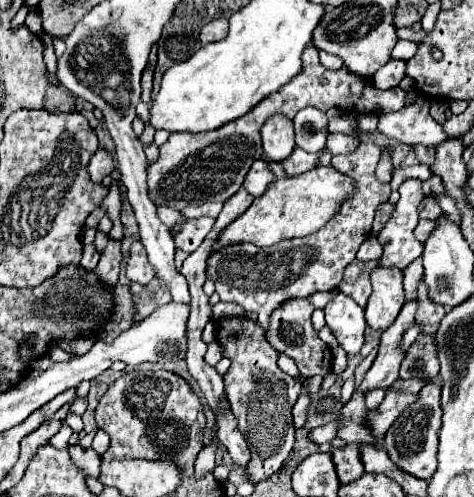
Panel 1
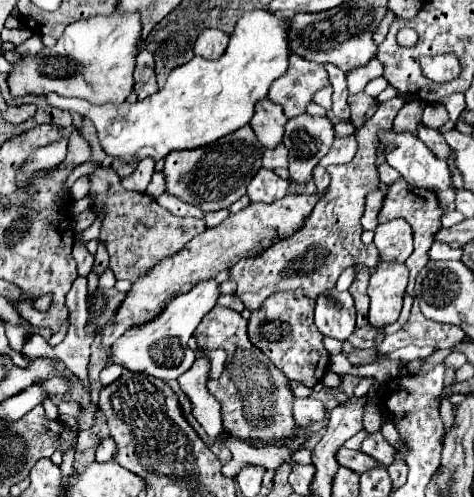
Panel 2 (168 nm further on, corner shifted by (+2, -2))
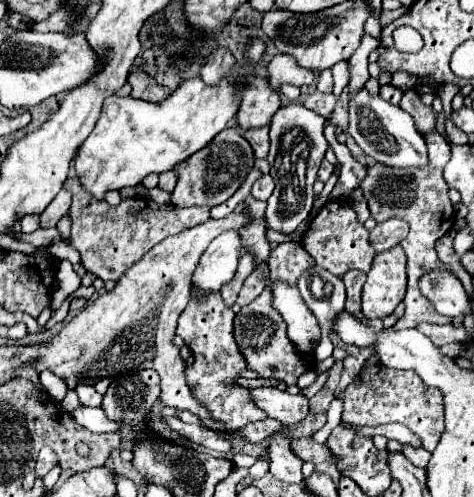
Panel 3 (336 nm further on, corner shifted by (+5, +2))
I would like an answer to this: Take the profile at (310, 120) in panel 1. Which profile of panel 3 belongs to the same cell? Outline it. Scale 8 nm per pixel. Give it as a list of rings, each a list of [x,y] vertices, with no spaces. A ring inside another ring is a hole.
[[[302,103],[284,105],[274,113],[270,121],[270,153],[266,159],[270,163],[270,175],[276,183],[276,189],[270,195],[266,207],[268,229],[288,235],[294,233],[304,219],[308,219],[314,201],[312,185],[316,181],[316,171],[328,149],[324,127],[324,117],[306,109]]]

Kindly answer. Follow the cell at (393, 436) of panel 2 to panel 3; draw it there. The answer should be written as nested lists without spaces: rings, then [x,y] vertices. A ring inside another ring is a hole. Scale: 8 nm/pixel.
[[[404,445],[404,455],[406,455],[416,467],[422,467],[422,469],[426,469],[426,465],[428,465],[428,461],[430,461],[430,457],[432,457],[430,451],[426,451],[426,449],[414,449],[414,447],[408,447],[408,445]]]

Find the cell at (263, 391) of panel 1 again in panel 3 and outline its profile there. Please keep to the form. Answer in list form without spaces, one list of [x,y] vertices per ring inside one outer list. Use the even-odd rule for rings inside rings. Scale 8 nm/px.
[[[218,291],[208,293],[202,301],[190,299],[188,307],[178,319],[176,333],[184,339],[194,357],[194,363],[186,367],[188,385],[192,387],[192,391],[196,391],[200,403],[208,403],[208,407],[212,407],[212,415],[216,415],[216,419],[224,419],[224,423],[228,423],[228,427],[232,429],[244,427],[250,421],[266,419],[264,411],[260,411],[252,403],[248,389],[228,383],[238,379],[238,373],[246,369],[246,363],[234,341],[234,311],[222,301]]]

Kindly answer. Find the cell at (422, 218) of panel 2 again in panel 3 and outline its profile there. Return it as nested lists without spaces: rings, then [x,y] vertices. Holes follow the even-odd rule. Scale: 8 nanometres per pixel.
[[[436,129],[426,133],[424,139],[428,145],[428,165],[398,169],[398,167],[386,167],[382,163],[376,163],[372,167],[366,167],[366,177],[360,183],[360,189],[364,191],[364,199],[368,201],[368,209],[376,221],[400,217],[400,219],[408,221],[408,225],[410,225],[408,237],[400,243],[408,257],[408,291],[404,297],[406,311],[394,325],[400,329],[410,329],[410,327],[416,327],[418,323],[444,325],[444,323],[452,321],[450,317],[436,313],[434,305],[418,289],[418,279],[424,273],[434,271],[436,267],[454,273],[448,265],[444,265],[438,259],[436,249],[434,249],[436,239],[440,239],[454,227],[454,207],[448,199],[448,185],[444,183],[444,177],[442,177],[442,169],[450,159],[450,145],[444,141],[444,137]]]

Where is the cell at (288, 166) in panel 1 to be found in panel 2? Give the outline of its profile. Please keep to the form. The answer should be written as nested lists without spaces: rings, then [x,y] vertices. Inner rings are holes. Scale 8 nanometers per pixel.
[[[279,145],[275,151],[265,151],[263,155],[263,167],[267,169],[287,169],[289,167],[289,151],[285,145]]]

